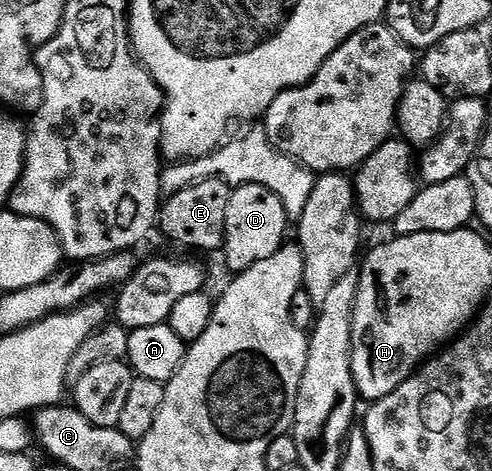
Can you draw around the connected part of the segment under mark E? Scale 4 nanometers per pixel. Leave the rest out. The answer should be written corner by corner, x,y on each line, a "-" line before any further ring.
207,178
192,186
184,186
176,193
167,195
160,207
158,230
172,242
189,246
192,250
219,251
226,232
226,204
230,204
232,190
221,178

